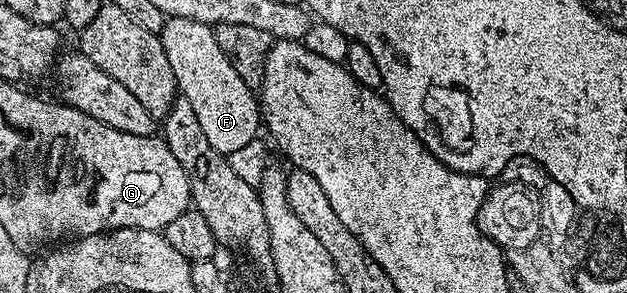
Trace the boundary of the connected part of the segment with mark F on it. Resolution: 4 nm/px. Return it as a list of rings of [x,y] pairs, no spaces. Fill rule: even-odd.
[[[167,17],[162,32],[160,34],[164,55],[168,55],[168,63],[172,67],[172,75],[178,84],[178,92],[188,103],[192,103],[192,108],[196,110],[196,120],[200,123],[200,131],[224,155],[236,151],[239,147],[245,147],[247,143],[252,143],[259,136],[260,129],[260,101],[252,90],[244,84],[244,79],[236,75],[236,67],[228,63],[228,55],[220,51],[216,43],[216,35],[211,26],[204,23],[196,23],[196,19],[182,19],[180,17]]]

